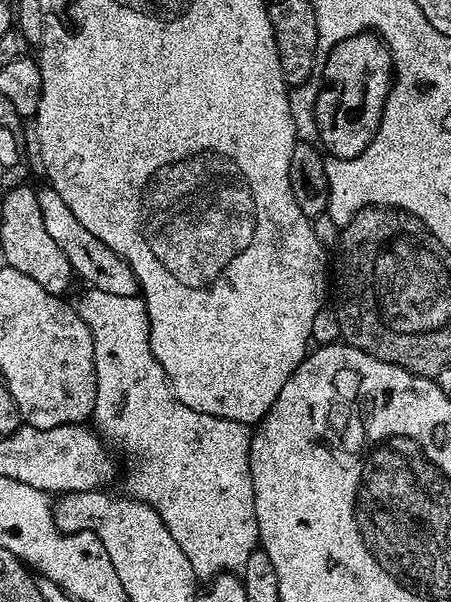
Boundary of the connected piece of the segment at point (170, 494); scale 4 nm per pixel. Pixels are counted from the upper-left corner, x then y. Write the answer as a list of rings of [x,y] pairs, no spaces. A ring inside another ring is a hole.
[[[88,289],[85,294],[80,305],[78,304],[78,312],[86,323],[94,341],[94,367],[96,368],[96,406],[92,412],[94,422],[96,421],[94,429],[109,446],[115,447],[117,445],[122,452],[132,453],[132,470],[128,473],[127,496],[138,501],[145,501],[151,509],[158,511],[158,515],[166,523],[170,535],[174,535],[178,547],[182,547],[186,559],[190,559],[192,570],[195,571],[197,578],[211,579],[217,573],[236,573],[243,570],[244,564],[252,550],[257,548],[260,540],[256,512],[254,511],[254,487],[252,486],[250,463],[248,462],[248,448],[252,442],[249,426],[245,425],[243,421],[227,421],[221,417],[211,417],[205,413],[199,413],[193,409],[188,410],[186,403],[182,403],[172,394],[172,386],[168,384],[168,376],[164,374],[158,359],[154,359],[152,354],[152,348],[148,342],[148,312],[144,310],[143,300],[139,296],[106,295],[106,291],[98,291],[97,289]]]

